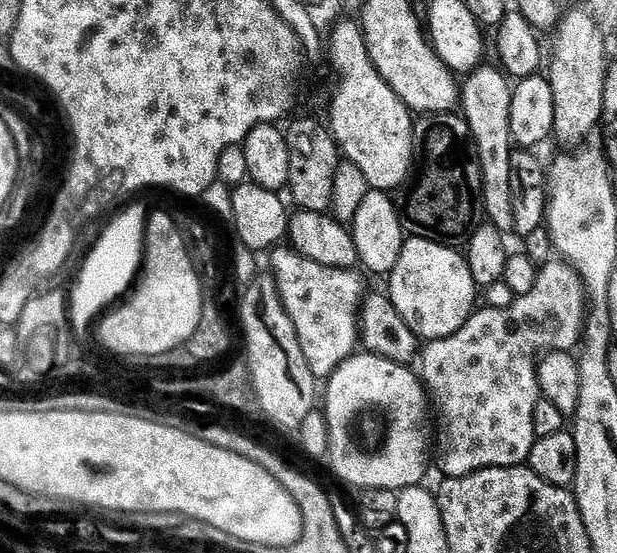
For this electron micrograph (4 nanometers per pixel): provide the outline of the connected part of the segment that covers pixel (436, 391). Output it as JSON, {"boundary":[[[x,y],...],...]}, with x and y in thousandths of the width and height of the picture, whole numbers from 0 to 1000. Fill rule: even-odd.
{"boundary":[[[916,472],[891,476],[883,485],[874,488],[869,515],[862,515],[862,530],[849,530],[831,542],[828,555],[788,555],[770,561],[768,568],[737,606],[726,608],[724,613],[700,613],[689,622],[681,642],[681,684],[694,709],[695,720],[710,734],[710,750],[716,756],[716,859],[744,866],[754,859],[763,859],[767,852],[783,852],[788,844],[844,844],[854,835],[865,810],[865,756],[869,754],[869,732],[875,720],[872,698],[872,658],[875,655],[872,627],[891,627],[898,638],[924,638],[938,626],[950,571],[953,568],[953,535],[950,517],[937,499],[937,488],[925,483]]]}

